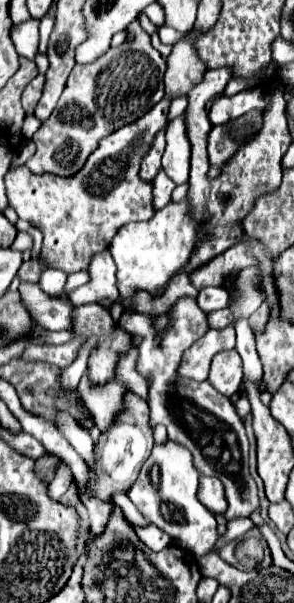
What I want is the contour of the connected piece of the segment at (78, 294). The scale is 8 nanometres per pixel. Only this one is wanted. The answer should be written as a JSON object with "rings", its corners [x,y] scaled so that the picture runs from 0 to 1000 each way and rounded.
{"rings":[[[340,416],[333,423],[320,423],[299,443],[306,466],[231,489],[231,499],[245,502],[245,509],[340,502],[354,496],[374,496],[374,499],[401,496],[388,453],[395,453],[395,439],[374,416]]]}

